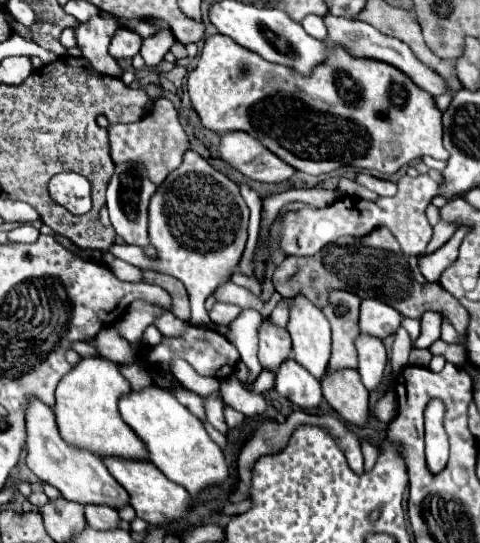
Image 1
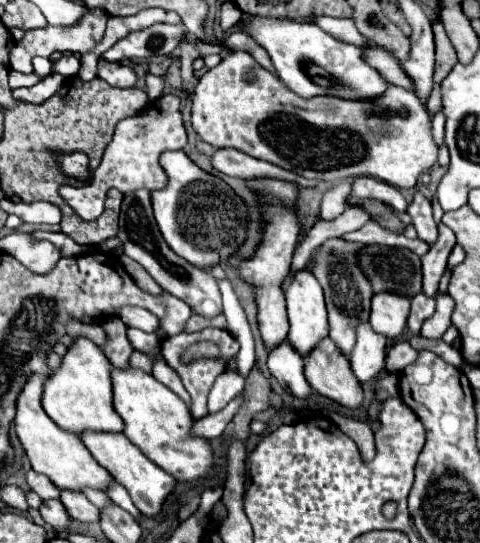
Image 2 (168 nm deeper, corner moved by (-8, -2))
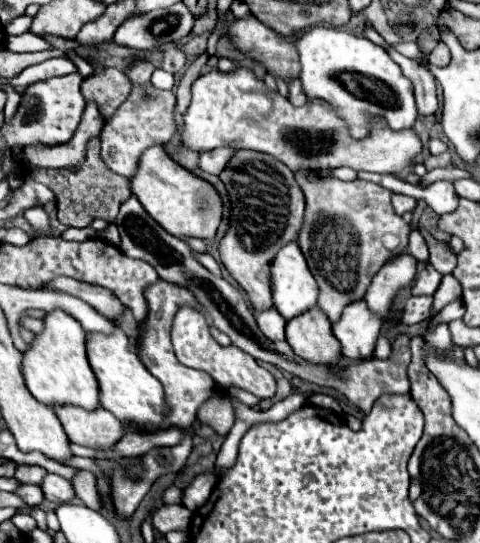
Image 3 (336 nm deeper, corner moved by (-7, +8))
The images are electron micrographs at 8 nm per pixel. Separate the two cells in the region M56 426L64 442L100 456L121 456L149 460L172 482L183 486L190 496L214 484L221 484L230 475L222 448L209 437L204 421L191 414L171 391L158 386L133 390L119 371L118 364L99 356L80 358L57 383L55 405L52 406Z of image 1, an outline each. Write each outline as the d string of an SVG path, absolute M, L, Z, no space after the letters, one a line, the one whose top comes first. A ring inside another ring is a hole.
M99 356L80 358L57 383L55 391L52 410L63 441L100 456L147 460L148 453L143 442L121 419L119 412L119 398L129 389L129 381L123 377L115 362Z
M158 386L141 390L129 389L119 398L121 419L143 442L148 460L172 482L183 486L190 496L214 484L221 484L230 475L222 448L209 437L204 421L191 414L171 391Z

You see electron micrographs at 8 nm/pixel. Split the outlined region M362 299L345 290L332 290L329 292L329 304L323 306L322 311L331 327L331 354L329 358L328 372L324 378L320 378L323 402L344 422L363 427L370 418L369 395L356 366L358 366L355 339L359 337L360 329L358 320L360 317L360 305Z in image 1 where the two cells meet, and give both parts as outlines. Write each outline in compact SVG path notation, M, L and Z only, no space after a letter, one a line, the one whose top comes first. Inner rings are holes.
M345 290L329 292L329 304L322 311L331 327L331 354L327 370L354 369L358 366L355 339L359 337L362 299Z
M357 369L325 372L320 378L323 402L344 422L363 427L370 418L369 395Z

